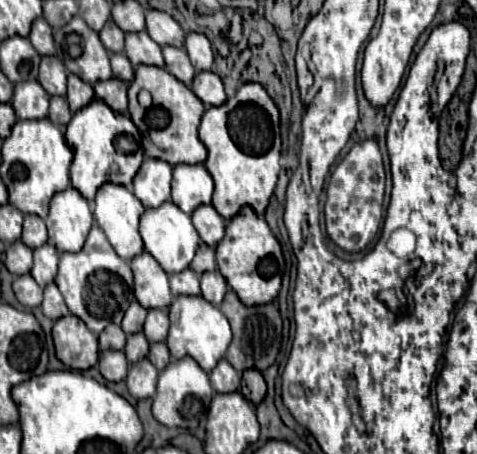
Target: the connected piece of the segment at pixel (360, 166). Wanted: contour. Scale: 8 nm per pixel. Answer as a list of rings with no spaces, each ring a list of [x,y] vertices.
[[[358,141],[336,165],[324,205],[326,233],[344,251],[362,251],[378,233],[384,201],[384,167],[376,141]]]

